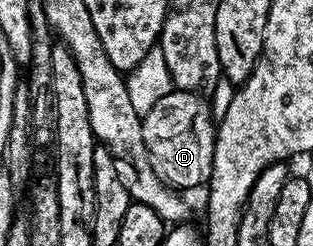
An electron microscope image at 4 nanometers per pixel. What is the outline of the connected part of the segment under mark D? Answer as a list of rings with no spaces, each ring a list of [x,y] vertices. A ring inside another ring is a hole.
[[[170,92],[142,118],[144,147],[156,175],[167,185],[179,190],[205,186],[210,180],[216,122],[209,104],[197,93]]]

